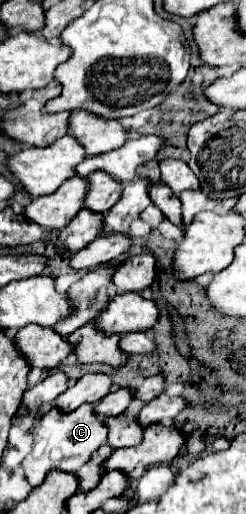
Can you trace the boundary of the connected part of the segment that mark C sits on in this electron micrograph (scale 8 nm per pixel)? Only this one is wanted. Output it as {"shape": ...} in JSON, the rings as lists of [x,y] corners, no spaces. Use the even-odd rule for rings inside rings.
{"shape":[[[83,404],[75,412],[61,414],[59,410],[47,412],[39,426],[35,428],[35,440],[31,446],[31,452],[21,462],[21,468],[25,472],[25,478],[31,486],[37,486],[43,482],[47,472],[61,470],[61,472],[75,472],[81,468],[89,456],[103,446],[107,440],[107,426],[93,414],[93,404]],[[61,448],[67,448],[67,452],[61,452]]]}

